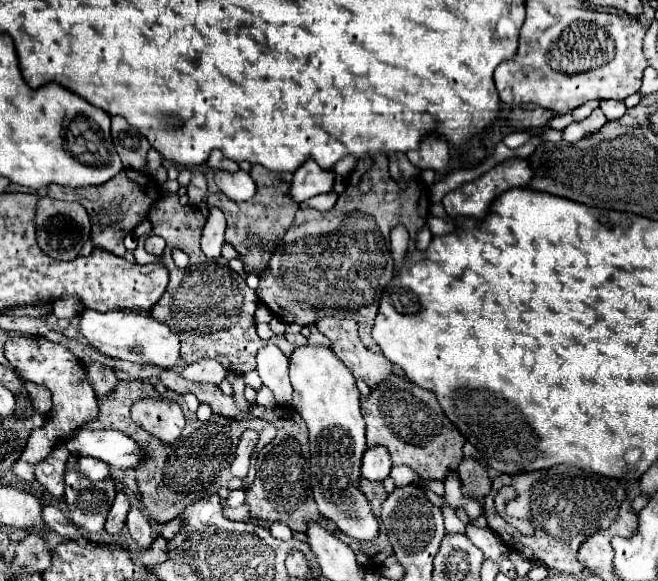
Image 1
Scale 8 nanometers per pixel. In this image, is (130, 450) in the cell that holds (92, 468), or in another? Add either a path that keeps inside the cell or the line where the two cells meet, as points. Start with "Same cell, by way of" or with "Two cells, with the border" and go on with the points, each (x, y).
Two cells, with the border (78, 458), (83, 458), (86, 456), (95, 457), (95, 459), (100, 459), (102, 462), (108, 463), (110, 467)

